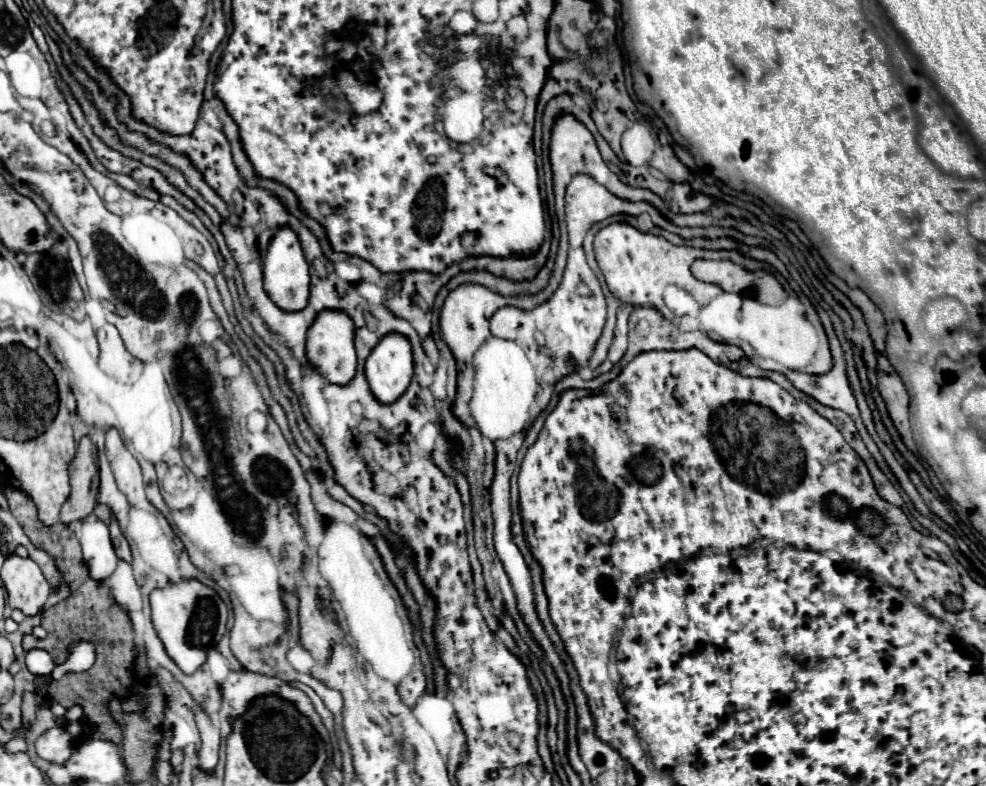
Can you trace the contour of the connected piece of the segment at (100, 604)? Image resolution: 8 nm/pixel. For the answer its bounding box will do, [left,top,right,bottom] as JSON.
[4,486,134,742]

